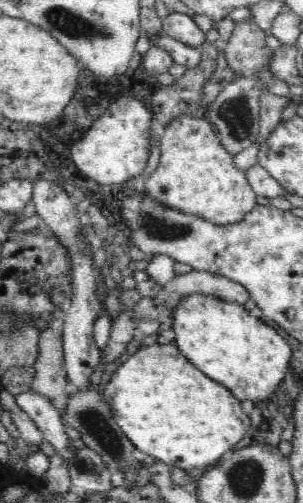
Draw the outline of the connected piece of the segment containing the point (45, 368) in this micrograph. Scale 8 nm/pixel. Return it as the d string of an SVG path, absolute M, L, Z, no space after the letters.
M49 326L41 330L38 340L39 357L33 364L36 370L29 392L47 396L56 408L65 414L70 395L65 392L67 383L64 373L64 351L62 342Z

